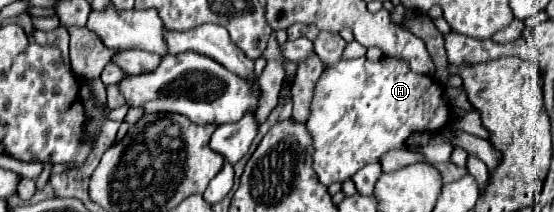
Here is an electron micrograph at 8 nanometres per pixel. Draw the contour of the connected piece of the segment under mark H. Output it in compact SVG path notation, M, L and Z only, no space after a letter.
M382 56L380 60L356 58L344 60L328 66L314 84L314 98L310 104L310 116L306 120L308 134L312 136L312 168L316 178L330 186L334 182L350 180L362 166L380 162L382 156L390 150L410 148L410 138L414 134L438 134L450 126L452 114L444 96L444 88L430 76L416 74L408 68L408 62L402 58Z

